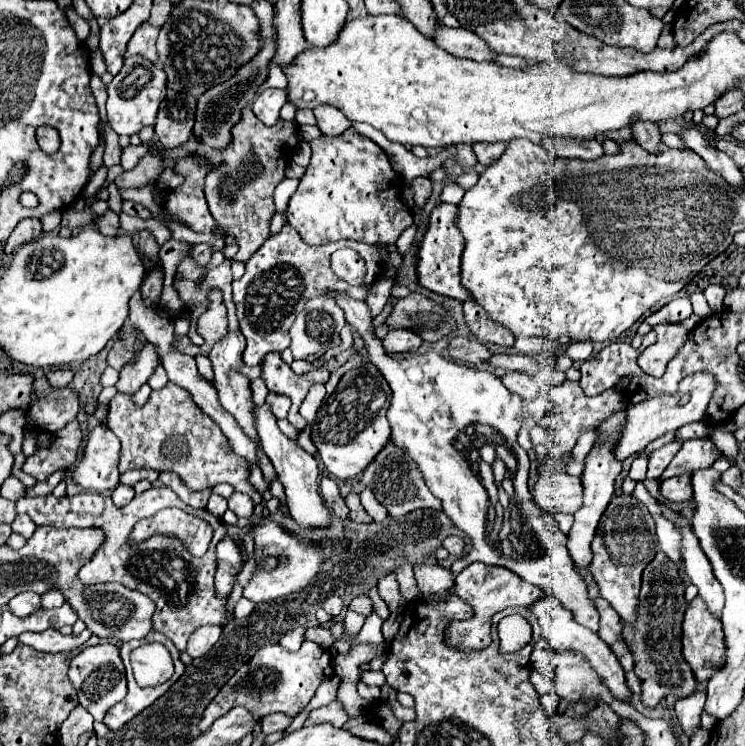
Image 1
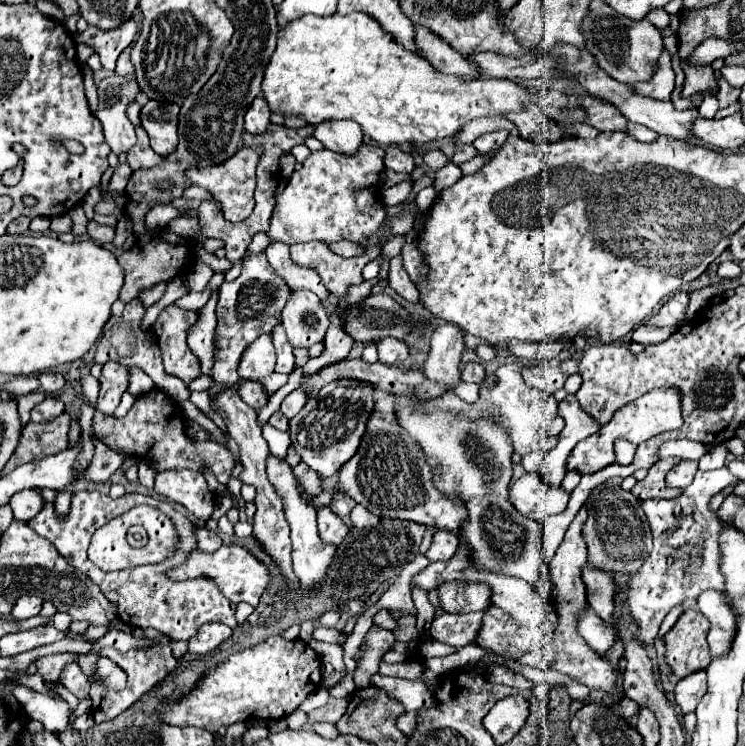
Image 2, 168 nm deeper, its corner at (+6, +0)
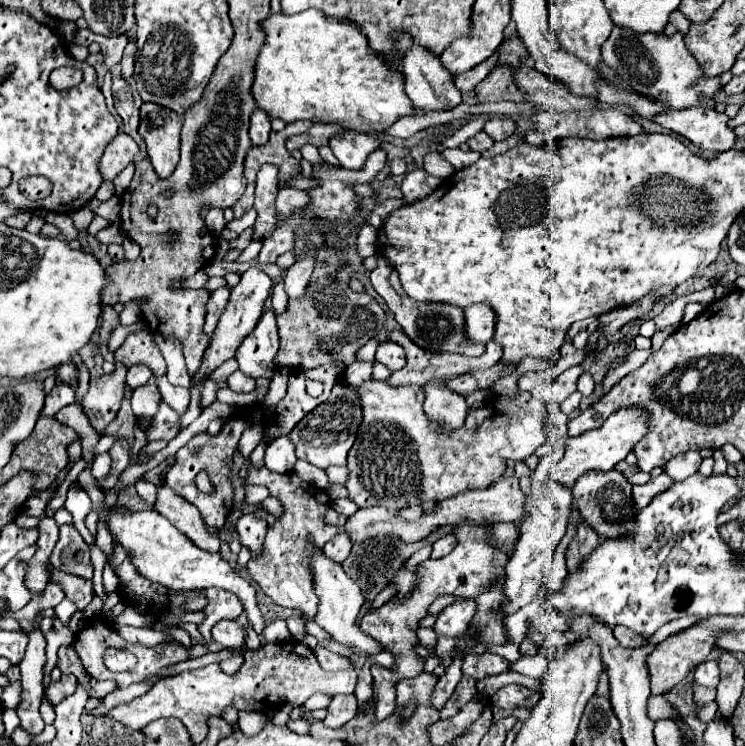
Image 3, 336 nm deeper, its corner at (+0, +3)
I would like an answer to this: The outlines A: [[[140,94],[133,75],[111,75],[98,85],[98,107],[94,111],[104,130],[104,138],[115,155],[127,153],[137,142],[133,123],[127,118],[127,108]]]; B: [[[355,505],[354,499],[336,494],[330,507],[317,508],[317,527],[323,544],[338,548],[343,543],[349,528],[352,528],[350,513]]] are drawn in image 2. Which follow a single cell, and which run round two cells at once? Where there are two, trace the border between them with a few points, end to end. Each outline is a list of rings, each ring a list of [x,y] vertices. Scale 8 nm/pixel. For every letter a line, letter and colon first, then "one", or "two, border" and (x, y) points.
A: one
B: two, border (329, 507), (338, 517), (348, 528)

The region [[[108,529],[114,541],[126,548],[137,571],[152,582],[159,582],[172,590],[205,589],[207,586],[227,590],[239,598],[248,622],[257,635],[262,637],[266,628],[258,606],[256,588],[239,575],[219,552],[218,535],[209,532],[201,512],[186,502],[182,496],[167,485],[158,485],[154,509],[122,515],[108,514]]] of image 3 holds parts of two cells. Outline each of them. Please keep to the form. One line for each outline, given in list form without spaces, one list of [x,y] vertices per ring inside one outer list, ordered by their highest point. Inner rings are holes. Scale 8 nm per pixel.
[[[158,485],[157,499],[154,509],[164,518],[169,519],[177,530],[185,534],[190,542],[198,548],[208,551],[219,551],[220,540],[218,535],[209,532],[208,525],[201,512],[186,502],[182,496],[170,489],[167,485]]]
[[[156,509],[134,512],[130,515],[110,512],[107,523],[114,541],[126,548],[137,571],[145,578],[168,586],[172,590],[188,591],[210,586],[235,594],[247,612],[248,622],[253,625],[257,635],[262,637],[266,625],[258,606],[256,588],[239,575],[239,572],[223,558],[221,552],[198,548]]]

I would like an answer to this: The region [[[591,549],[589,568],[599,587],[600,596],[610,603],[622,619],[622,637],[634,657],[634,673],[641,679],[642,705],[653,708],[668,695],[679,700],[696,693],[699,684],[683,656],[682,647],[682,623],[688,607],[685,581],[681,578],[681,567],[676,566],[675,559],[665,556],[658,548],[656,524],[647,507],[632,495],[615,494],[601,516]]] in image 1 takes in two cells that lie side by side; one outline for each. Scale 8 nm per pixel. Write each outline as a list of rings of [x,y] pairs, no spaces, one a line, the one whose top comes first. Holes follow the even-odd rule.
[[[615,494],[601,516],[591,549],[589,568],[599,587],[600,596],[610,603],[622,620],[632,622],[636,619],[643,570],[659,550],[656,524],[647,507],[632,495]]]
[[[659,549],[655,558],[643,570],[636,619],[632,622],[620,622],[622,637],[634,657],[634,673],[641,679],[642,705],[647,708],[656,707],[668,695],[678,700],[689,697],[697,692],[699,686],[683,656],[682,623],[688,602],[685,598],[685,581],[681,578],[680,570],[675,559],[665,556]]]

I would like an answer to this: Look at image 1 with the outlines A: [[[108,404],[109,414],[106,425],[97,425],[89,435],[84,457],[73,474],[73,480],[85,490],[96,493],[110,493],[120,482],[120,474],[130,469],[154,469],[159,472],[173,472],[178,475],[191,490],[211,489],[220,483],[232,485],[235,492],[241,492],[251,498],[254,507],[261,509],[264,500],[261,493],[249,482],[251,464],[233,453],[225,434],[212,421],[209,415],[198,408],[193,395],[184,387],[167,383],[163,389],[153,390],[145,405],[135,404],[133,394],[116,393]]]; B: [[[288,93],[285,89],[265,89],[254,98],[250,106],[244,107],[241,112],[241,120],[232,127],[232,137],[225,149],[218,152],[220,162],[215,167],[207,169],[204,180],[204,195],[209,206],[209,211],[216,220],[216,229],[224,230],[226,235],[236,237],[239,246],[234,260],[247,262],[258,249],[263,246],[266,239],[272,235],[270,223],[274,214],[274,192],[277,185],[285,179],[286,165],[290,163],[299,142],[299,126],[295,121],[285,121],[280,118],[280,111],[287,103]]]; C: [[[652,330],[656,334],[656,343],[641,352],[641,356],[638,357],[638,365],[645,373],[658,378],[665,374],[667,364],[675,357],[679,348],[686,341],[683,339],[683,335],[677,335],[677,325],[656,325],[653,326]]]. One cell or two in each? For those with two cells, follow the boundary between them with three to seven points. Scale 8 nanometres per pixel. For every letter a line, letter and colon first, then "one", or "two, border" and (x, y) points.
A: two, border (106, 425), (120, 442), (120, 457), (117, 467), (120, 473)
B: two, border (251, 105), (254, 114), (267, 125), (274, 124), (280, 118)
C: one

